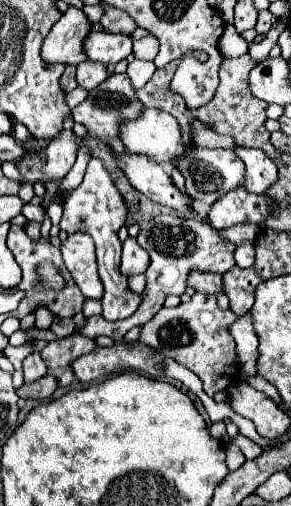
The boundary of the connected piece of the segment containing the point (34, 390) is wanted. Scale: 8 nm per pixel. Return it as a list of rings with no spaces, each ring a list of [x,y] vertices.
[[[45,375],[43,379],[39,379],[39,381],[35,381],[35,383],[23,385],[21,389],[17,389],[17,393],[19,393],[19,397],[23,397],[23,399],[29,399],[29,397],[33,397],[33,399],[45,399],[45,397],[49,397],[57,387],[59,387],[59,385],[57,385],[57,379],[55,379],[53,375]]]

